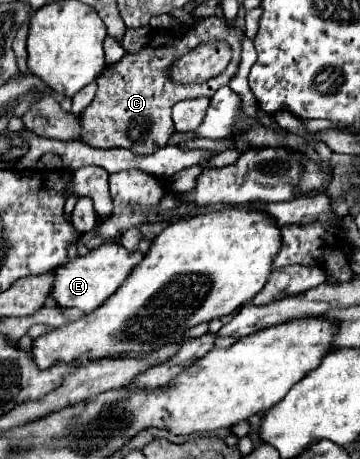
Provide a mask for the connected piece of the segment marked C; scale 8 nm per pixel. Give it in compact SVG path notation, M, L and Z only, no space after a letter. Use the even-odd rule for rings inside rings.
M219 16L203 18L185 36L155 32L149 44L143 48L143 52L125 54L117 64L103 68L103 72L97 78L97 94L81 114L81 140L93 148L127 148L135 156L147 156L167 146L171 134L175 132L175 128L171 128L173 104L177 104L179 100L199 98L199 96L213 98L213 94L221 86L227 86L239 66L241 38L243 32L239 28L231 30L225 24L225 20L221 20ZM209 42L225 42L233 50L231 62L225 68L225 72L203 84L173 84L169 78L173 60L193 50L195 44L209 44Z

